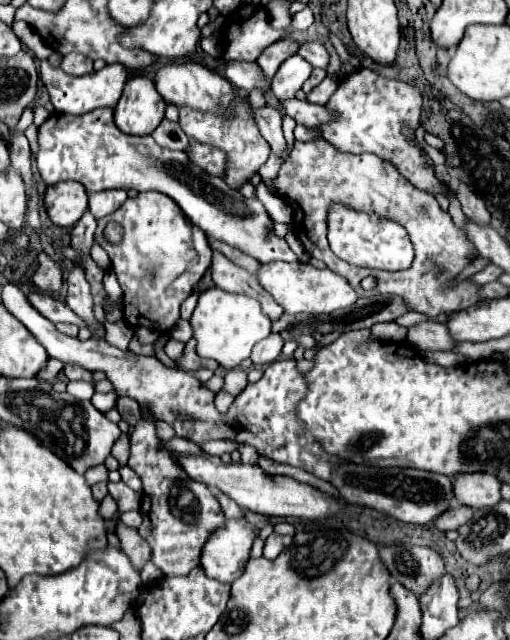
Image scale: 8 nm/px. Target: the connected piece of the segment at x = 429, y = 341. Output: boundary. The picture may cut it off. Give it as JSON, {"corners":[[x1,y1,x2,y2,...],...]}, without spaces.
{"corners":[[439,322,417,324,417,326,409,328,407,338,421,352,427,352,427,350,453,350,457,346,457,340,451,336,447,324,439,324]]}

